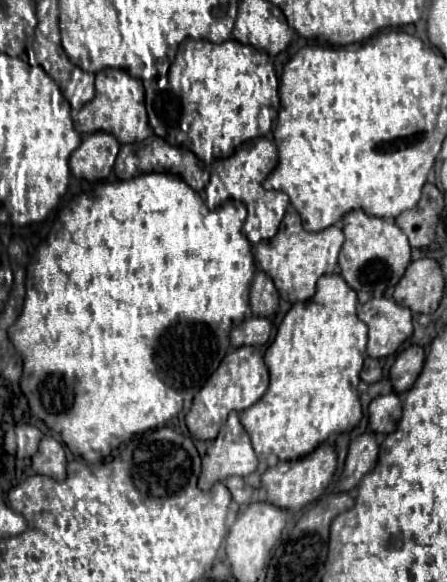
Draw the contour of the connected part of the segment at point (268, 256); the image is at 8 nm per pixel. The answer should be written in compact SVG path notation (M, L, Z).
M290 210L286 212L278 234L272 240L256 244L256 263L272 280L282 299L294 304L310 300L316 292L316 282L324 274L332 274L338 264L338 254L344 244L344 234L338 226L330 226L322 232L306 232L300 216Z

